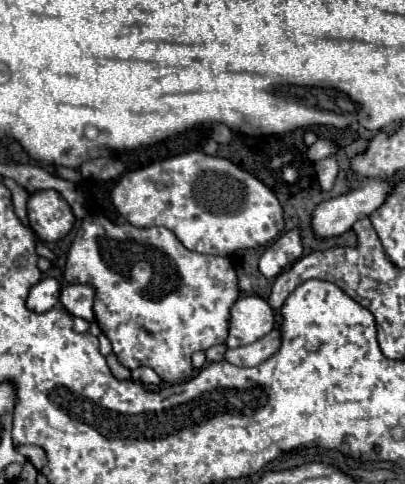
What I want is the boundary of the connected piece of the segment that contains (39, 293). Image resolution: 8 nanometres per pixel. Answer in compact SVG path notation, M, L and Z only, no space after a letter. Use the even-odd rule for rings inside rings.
M46 277L30 289L28 299L26 299L26 307L34 313L46 313L58 305L58 295L60 295L58 281L52 277Z

